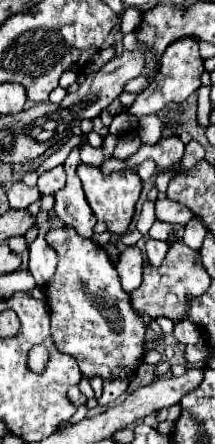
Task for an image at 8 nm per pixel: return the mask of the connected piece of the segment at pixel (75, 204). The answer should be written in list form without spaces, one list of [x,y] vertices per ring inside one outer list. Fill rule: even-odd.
[[[74,147],[72,153],[68,155],[68,159],[64,161],[64,169],[66,169],[66,185],[54,193],[54,211],[56,217],[64,223],[70,225],[72,229],[76,229],[82,237],[92,237],[92,229],[96,223],[96,217],[92,213],[92,209],[88,207],[88,201],[84,197],[80,179],[76,175],[76,167],[80,165],[80,153]]]

